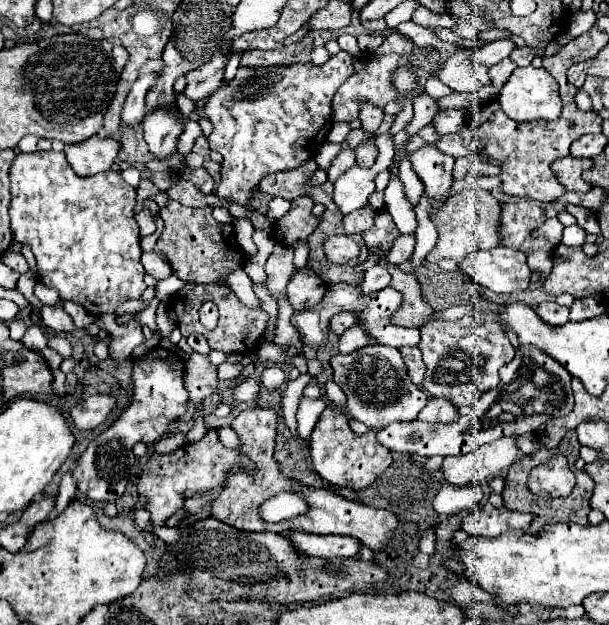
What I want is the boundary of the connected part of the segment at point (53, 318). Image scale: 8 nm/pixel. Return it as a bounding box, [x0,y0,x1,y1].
[40,306,76,334]

